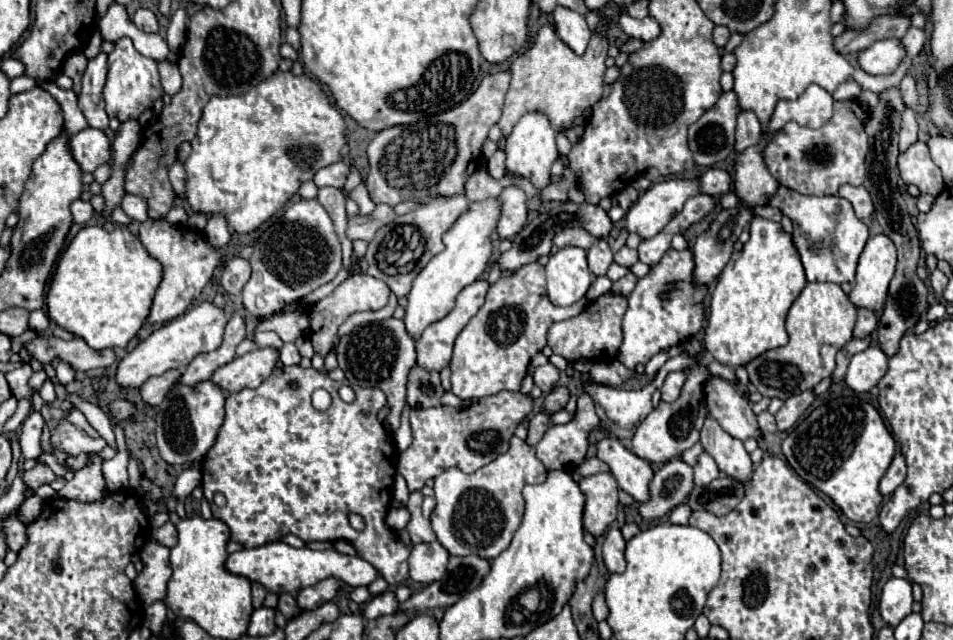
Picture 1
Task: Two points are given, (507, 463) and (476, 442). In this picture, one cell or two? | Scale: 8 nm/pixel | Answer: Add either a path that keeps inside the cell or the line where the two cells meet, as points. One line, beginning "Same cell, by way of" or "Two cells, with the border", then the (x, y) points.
Two cells, with the border (472, 473), (508, 452), (511, 439), (515, 436)

